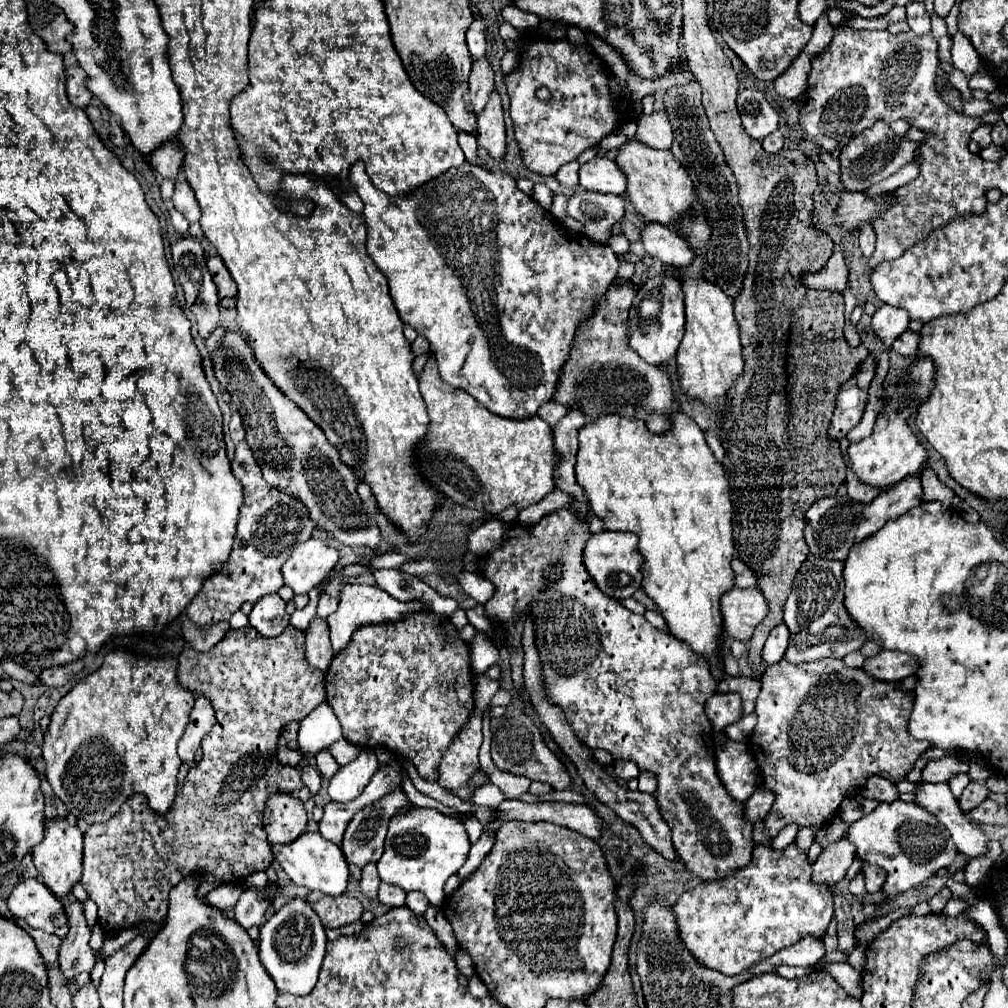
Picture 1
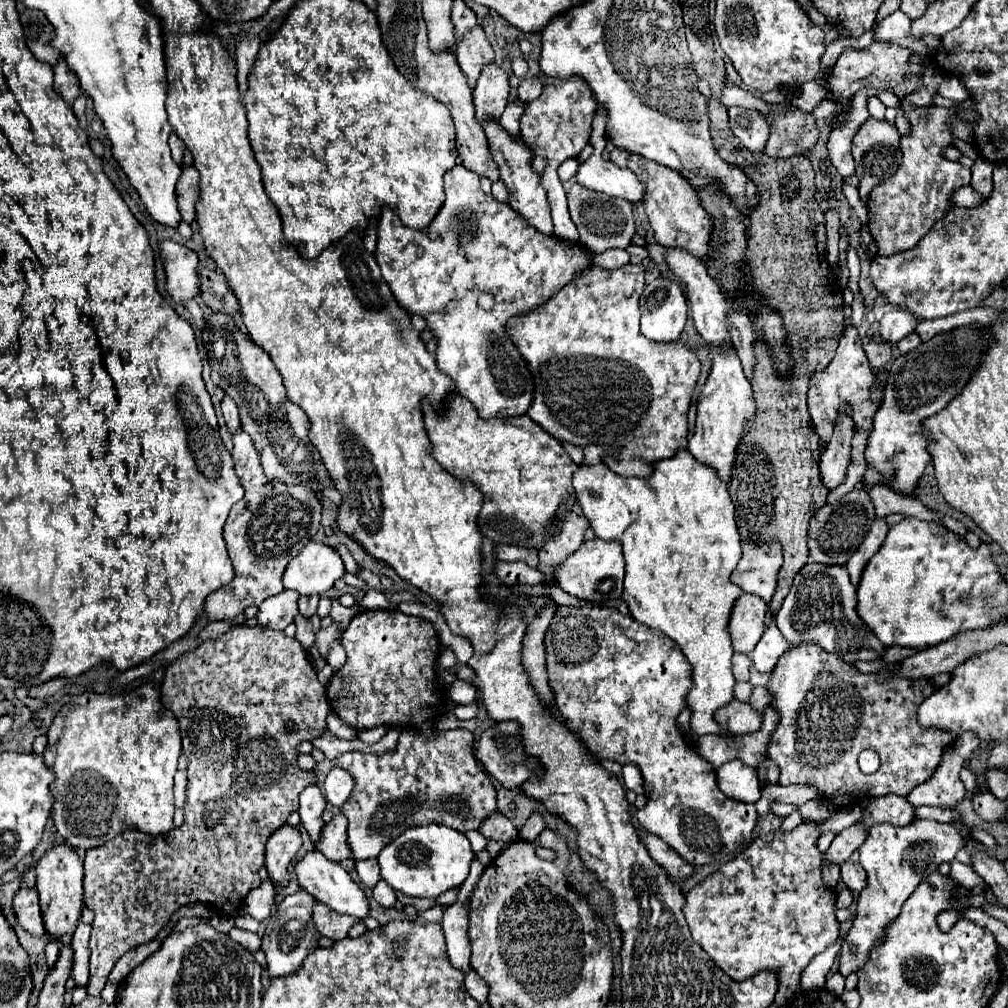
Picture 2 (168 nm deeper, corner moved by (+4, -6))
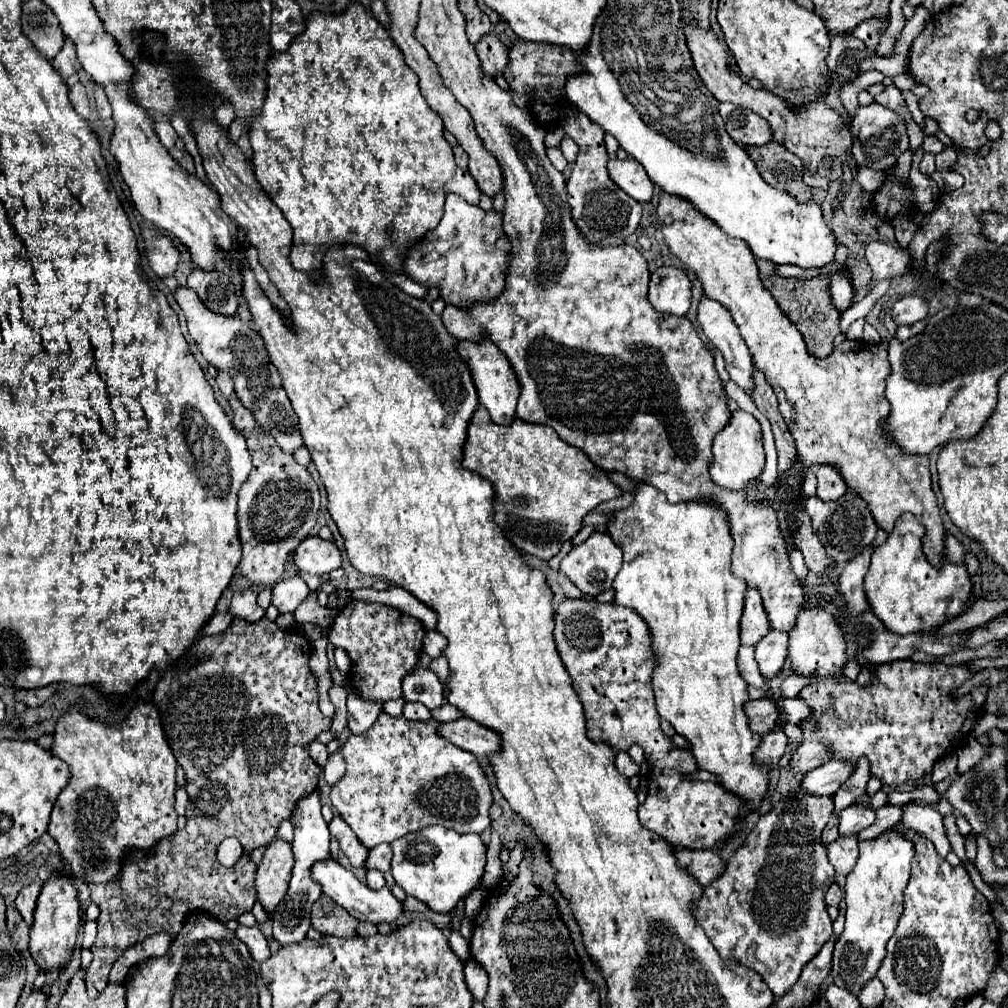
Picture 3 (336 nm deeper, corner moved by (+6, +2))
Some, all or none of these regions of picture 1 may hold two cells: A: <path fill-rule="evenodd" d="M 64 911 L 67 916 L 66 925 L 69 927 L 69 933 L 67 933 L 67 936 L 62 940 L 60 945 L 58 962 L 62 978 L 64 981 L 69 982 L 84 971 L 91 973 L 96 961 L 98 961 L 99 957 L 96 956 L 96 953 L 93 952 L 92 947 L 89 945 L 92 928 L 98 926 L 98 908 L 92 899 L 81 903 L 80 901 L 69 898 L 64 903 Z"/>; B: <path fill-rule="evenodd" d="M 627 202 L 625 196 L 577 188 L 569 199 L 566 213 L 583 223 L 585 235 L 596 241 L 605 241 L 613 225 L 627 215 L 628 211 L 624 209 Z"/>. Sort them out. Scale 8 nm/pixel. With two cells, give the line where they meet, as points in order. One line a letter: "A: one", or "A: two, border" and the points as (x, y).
A: two, border (82, 903), (85, 924), (91, 930)
B: one

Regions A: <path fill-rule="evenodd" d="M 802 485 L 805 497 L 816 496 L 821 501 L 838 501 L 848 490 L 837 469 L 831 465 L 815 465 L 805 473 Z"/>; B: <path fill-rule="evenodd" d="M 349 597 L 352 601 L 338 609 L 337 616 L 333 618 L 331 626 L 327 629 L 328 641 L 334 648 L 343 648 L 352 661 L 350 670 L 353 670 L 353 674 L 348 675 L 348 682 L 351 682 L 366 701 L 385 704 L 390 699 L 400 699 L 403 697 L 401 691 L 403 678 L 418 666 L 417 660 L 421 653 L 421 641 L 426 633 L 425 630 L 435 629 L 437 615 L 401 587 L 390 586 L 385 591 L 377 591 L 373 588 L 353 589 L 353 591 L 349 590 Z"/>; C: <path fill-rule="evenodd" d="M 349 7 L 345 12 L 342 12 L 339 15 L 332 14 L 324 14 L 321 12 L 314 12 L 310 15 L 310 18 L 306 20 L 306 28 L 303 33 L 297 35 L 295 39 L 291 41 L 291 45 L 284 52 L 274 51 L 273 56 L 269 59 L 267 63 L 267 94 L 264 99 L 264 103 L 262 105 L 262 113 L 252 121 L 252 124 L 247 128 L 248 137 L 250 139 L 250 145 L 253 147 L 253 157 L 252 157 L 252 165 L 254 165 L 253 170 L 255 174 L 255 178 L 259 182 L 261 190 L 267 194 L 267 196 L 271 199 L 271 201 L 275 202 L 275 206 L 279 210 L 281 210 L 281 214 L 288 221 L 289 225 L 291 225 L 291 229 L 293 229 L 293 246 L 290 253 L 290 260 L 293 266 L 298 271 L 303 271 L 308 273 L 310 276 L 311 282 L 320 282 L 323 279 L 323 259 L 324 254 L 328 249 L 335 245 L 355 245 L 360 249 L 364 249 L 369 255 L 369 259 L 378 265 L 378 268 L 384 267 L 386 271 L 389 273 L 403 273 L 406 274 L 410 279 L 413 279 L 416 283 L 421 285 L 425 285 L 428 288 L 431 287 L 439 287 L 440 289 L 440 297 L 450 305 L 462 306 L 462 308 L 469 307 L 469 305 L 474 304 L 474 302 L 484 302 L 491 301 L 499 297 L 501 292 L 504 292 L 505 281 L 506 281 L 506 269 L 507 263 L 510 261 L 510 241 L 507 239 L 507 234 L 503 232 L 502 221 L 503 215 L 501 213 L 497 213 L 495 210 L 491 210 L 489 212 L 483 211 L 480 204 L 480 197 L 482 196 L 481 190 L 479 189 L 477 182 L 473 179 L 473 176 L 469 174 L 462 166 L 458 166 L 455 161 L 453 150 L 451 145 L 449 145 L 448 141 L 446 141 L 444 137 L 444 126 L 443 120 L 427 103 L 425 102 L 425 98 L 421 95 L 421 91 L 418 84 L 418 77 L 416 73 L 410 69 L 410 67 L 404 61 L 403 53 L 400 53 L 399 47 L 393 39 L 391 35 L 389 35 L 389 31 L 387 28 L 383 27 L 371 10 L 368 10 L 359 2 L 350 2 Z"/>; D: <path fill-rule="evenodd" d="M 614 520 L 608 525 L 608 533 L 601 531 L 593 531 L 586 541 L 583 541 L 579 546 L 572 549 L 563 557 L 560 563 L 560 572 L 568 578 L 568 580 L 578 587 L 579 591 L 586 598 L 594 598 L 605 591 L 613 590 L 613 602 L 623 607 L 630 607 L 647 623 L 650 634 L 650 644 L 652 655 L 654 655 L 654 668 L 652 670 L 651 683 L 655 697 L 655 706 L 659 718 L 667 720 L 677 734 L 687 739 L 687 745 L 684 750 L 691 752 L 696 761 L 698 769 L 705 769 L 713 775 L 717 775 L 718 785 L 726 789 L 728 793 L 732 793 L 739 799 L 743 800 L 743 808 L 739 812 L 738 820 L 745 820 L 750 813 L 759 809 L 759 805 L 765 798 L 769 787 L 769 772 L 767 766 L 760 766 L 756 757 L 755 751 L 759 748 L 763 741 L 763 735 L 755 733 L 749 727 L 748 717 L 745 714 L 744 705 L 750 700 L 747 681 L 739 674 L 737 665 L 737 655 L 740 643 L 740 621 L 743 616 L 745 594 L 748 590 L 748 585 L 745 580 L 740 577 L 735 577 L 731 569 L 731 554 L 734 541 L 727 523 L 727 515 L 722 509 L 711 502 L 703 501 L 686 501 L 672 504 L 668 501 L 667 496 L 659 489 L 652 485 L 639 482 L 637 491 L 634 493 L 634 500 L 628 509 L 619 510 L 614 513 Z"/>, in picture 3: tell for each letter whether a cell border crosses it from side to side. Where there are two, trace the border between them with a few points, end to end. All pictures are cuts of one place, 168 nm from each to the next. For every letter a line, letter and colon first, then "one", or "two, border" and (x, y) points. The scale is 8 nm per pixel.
A: two, border (821, 466), (815, 472), (817, 481), (816, 496)
B: two, border (352, 600), (365, 600), (390, 605), (400, 612), (414, 616), (421, 623), (424, 630)
C: two, border (477, 206), (459, 194), (449, 192), (439, 221), (407, 252), (403, 264), (405, 273)
D: two, border (607, 534), (621, 549), (622, 553), (621, 566), (612, 580), (612, 589)

